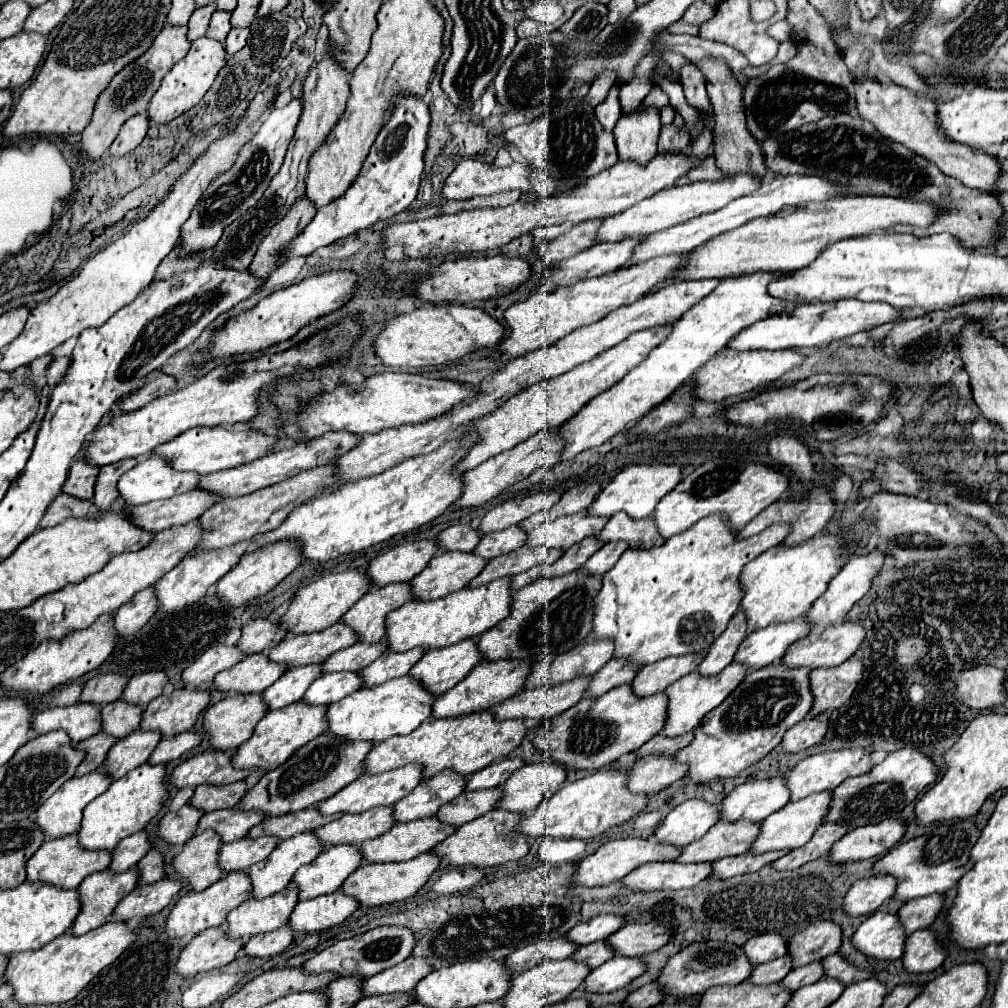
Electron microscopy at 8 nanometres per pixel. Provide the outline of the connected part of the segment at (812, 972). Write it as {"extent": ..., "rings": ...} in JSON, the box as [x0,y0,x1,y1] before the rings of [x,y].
{"extent":[780,961,824,991],"rings":[[[816,961],[816,963],[804,965],[804,967],[792,969],[792,971],[780,981],[780,985],[782,985],[784,989],[796,991],[796,989],[800,989],[800,987],[804,987],[804,985],[810,985],[810,983],[820,981],[822,975],[824,975],[824,973],[822,973],[822,965],[820,965],[820,961]]]}

